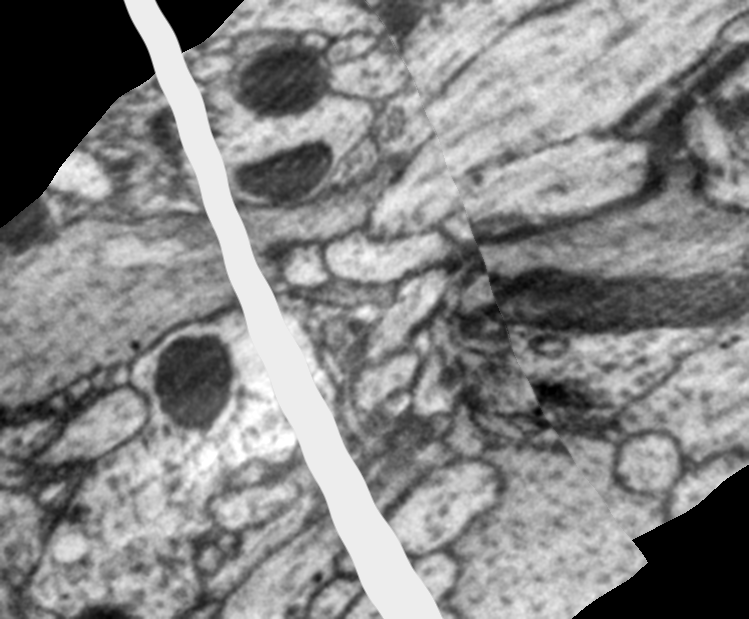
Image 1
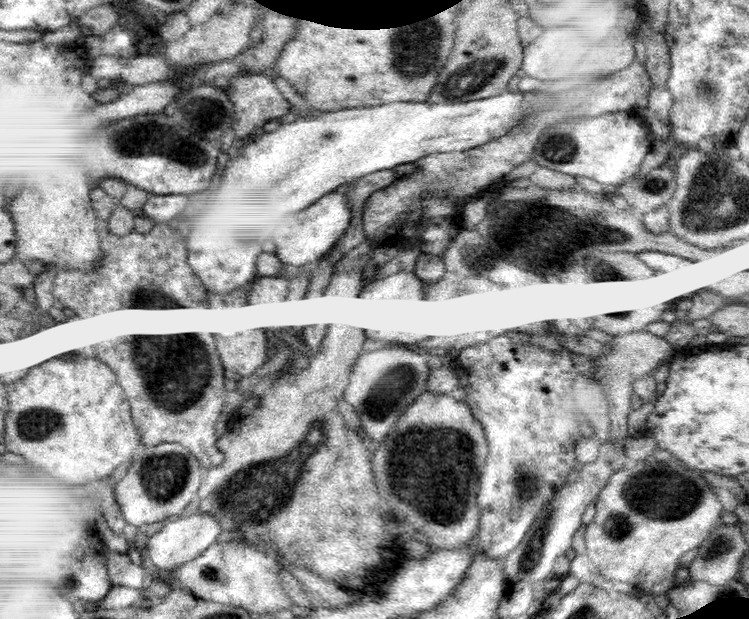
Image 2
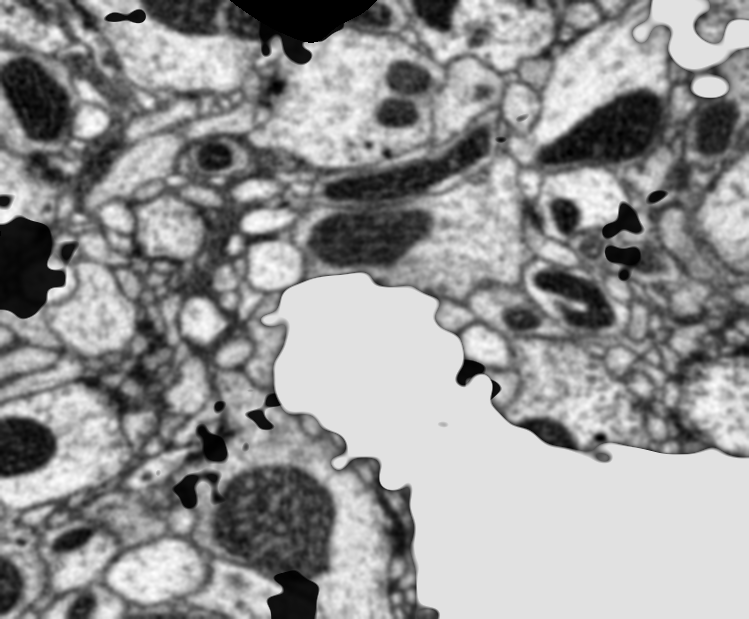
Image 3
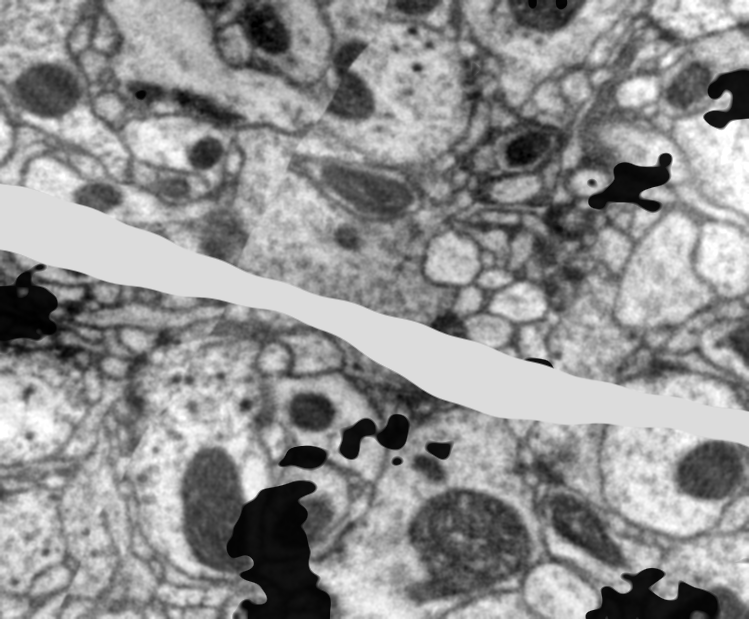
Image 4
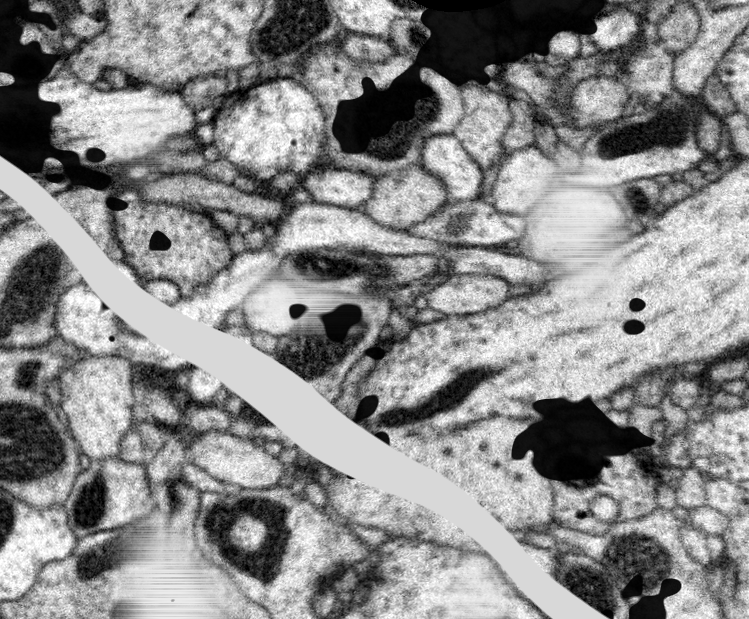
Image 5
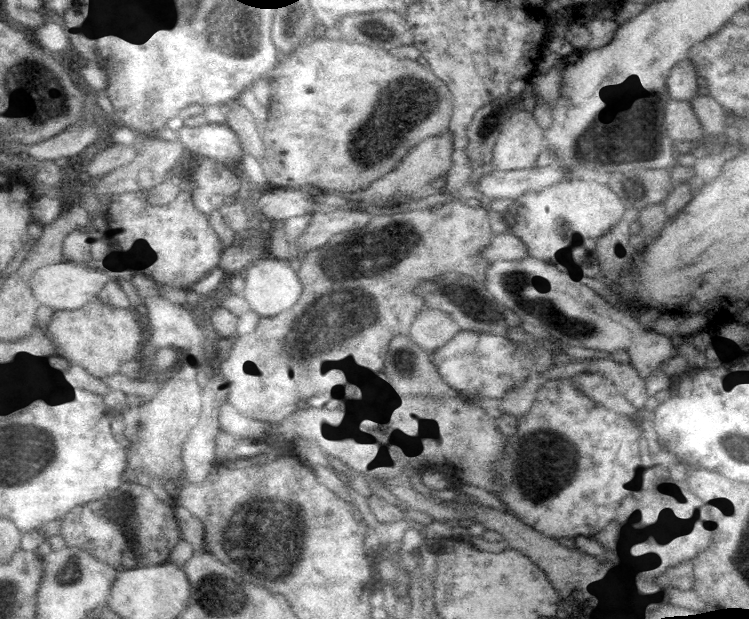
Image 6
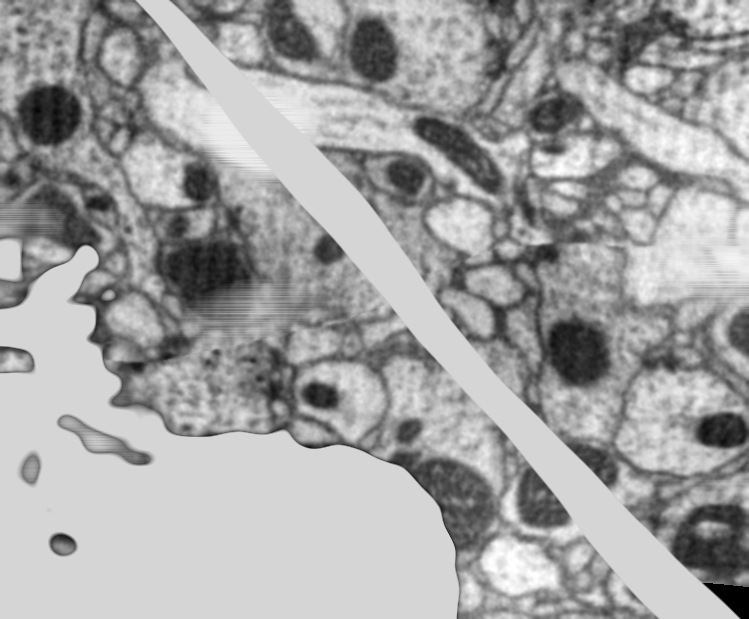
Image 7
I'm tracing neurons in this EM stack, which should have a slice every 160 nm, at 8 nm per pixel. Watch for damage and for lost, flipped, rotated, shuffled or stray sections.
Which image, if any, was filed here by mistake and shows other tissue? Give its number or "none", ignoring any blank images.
1

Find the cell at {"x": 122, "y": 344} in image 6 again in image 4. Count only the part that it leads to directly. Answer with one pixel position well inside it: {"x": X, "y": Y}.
{"x": 659, "y": 286}

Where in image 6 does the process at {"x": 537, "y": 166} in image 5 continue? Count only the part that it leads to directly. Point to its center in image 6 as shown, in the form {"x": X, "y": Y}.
{"x": 521, "y": 144}

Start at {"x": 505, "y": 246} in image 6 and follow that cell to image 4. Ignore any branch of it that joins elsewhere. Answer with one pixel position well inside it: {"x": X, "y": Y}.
{"x": 53, "y": 184}

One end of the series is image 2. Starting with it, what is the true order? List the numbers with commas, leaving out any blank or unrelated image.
2, 7, 4, 3, 6, 5

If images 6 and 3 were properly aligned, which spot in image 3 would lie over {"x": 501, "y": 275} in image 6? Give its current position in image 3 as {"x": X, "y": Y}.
{"x": 516, "y": 272}

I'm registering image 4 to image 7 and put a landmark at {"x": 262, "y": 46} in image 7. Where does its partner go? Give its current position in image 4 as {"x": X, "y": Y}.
{"x": 244, "y": 29}

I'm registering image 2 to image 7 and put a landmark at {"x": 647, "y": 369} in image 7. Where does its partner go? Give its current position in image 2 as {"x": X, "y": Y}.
{"x": 101, "y": 371}

